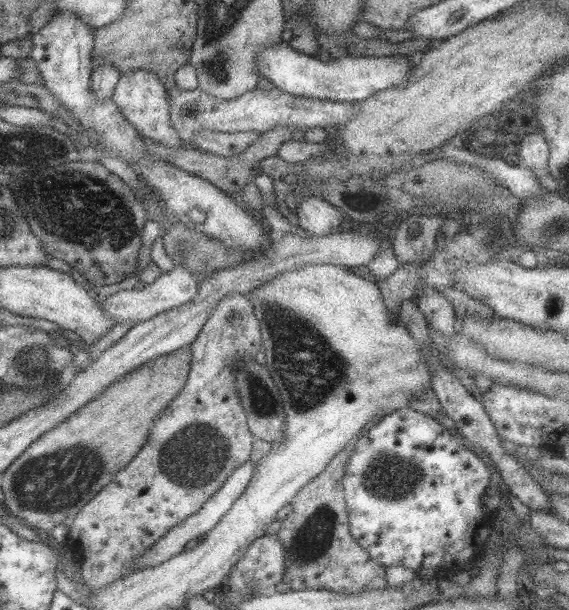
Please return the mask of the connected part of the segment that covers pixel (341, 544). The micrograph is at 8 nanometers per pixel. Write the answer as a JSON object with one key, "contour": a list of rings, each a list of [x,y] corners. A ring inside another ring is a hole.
{"contour":[[[381,419],[363,424],[363,428],[329,462],[327,467],[308,484],[296,492],[290,505],[291,511],[276,532],[277,542],[283,548],[283,580],[291,590],[329,590],[339,594],[359,594],[387,588],[385,568],[373,560],[349,534],[348,514],[344,504],[343,488],[340,484],[345,463],[350,459],[351,449],[357,439],[367,433]]]}

